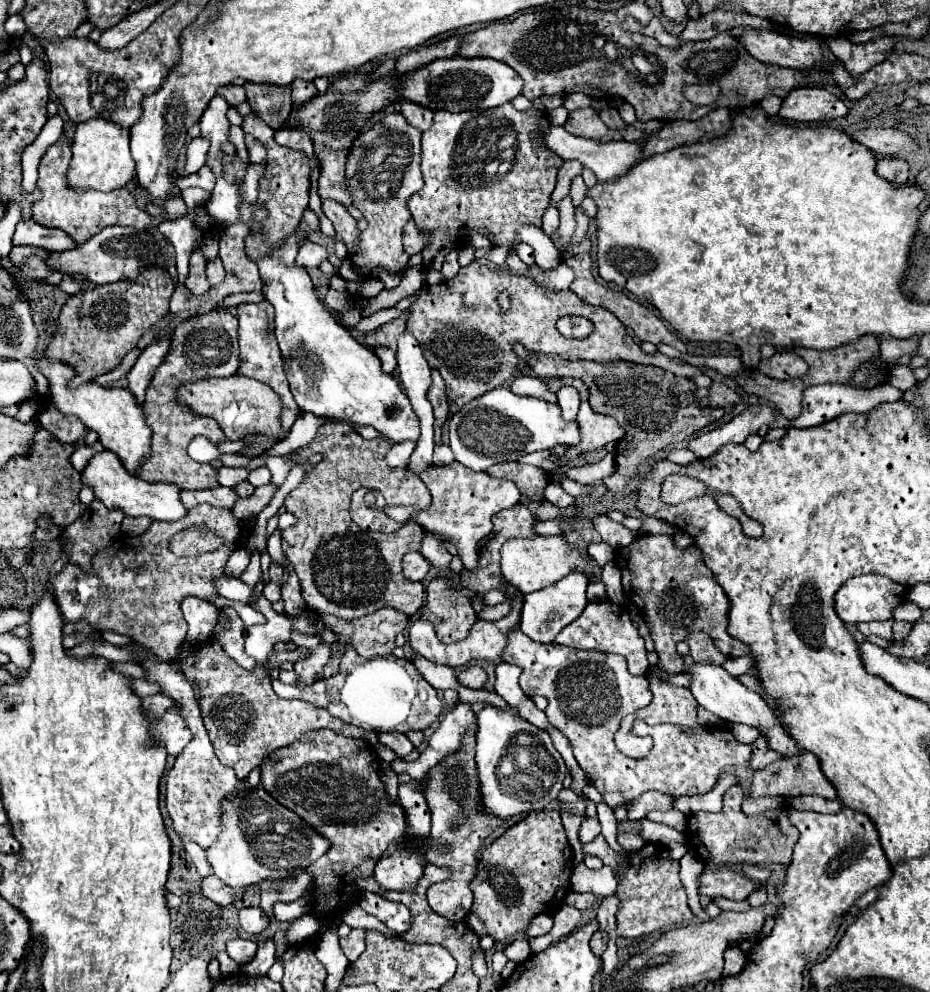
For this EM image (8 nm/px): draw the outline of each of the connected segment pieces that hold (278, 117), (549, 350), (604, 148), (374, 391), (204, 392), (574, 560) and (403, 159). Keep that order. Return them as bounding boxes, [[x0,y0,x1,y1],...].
[[243,82,293,130],[407,260,705,444],[541,126,643,182],[257,234,419,442],[177,376,285,440],[501,536,593,594],[347,114,423,278]]

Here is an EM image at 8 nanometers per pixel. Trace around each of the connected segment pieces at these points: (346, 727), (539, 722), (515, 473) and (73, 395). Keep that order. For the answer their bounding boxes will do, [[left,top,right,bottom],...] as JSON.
[[177,638,379,780],[495,664,549,728],[485,462,551,502],[39,358,151,474]]

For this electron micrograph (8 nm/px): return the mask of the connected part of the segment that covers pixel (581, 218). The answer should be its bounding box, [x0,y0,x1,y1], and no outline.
[569,208,590,245]

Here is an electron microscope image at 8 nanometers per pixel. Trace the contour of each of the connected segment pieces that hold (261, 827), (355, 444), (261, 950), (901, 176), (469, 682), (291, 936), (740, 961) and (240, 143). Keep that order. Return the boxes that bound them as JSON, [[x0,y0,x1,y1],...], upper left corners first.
[[207,788,331,900],[283,422,431,620],[241,938,275,976],[875,158,909,184],[457,666,487,690],[287,914,321,942],[722,946,745,976],[229,125,249,158]]

